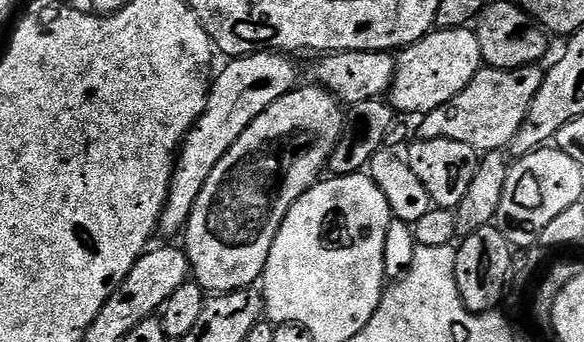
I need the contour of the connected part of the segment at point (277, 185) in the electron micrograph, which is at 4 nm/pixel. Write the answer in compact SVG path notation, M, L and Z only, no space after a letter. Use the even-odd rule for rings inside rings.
M320 85L303 86L275 100L275 104L261 113L247 128L247 132L243 132L243 136L231 144L227 156L223 156L223 160L215 164L215 172L207 176L207 184L203 184L199 200L195 200L195 208L183 231L183 249L189 258L192 281L210 295L247 290L260 279L267 256L271 256L271 244L275 244L275 236L287 212L291 212L299 196L322 181L329 157L346 133L347 114L342 103Z

